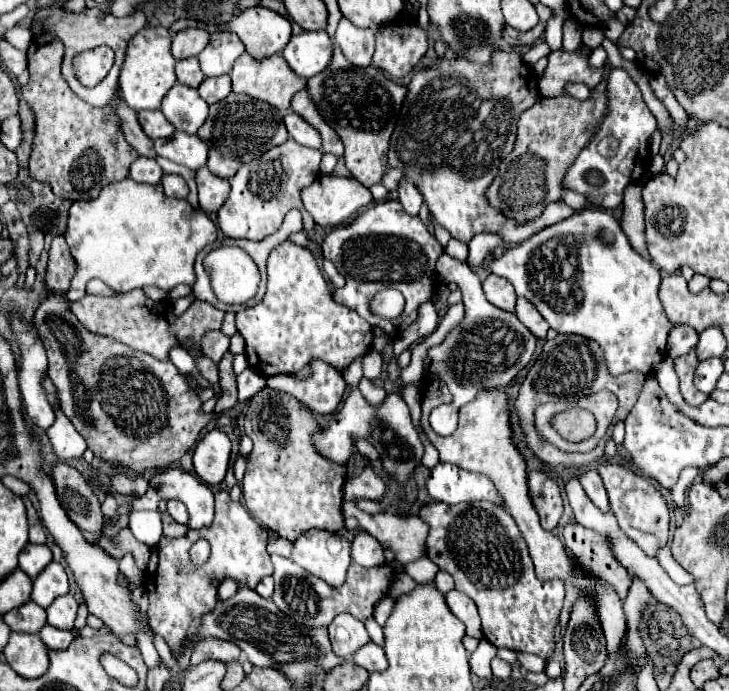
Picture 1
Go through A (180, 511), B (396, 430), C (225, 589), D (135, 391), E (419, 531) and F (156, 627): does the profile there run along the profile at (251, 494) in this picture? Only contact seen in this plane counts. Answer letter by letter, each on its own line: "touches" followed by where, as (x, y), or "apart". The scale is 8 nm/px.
A: apart
B: touches (321, 453)
C: apart
D: apart
E: touches (342, 510)
F: touches (254, 517)

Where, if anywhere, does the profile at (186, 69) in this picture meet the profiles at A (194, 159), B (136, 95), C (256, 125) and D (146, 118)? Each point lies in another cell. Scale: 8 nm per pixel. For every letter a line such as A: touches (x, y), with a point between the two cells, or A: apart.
A: apart
B: touches (175, 73)
C: apart
D: apart

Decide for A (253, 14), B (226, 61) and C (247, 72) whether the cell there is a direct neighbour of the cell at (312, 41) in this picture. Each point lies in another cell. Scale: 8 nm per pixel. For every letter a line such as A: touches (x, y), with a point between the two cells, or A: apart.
A: touches (286, 44)
B: apart
C: touches (290, 67)

